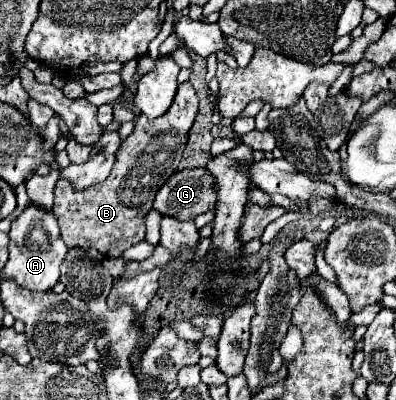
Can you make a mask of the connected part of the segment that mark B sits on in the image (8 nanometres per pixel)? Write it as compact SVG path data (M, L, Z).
M182 83L166 115L158 119L136 117L136 129L122 143L110 177L88 189L76 189L68 179L58 179L52 211L58 217L60 237L68 247L92 247L106 257L122 255L128 247L144 241L144 217L152 209L156 191L178 169L188 131L198 113L198 97L190 83Z

